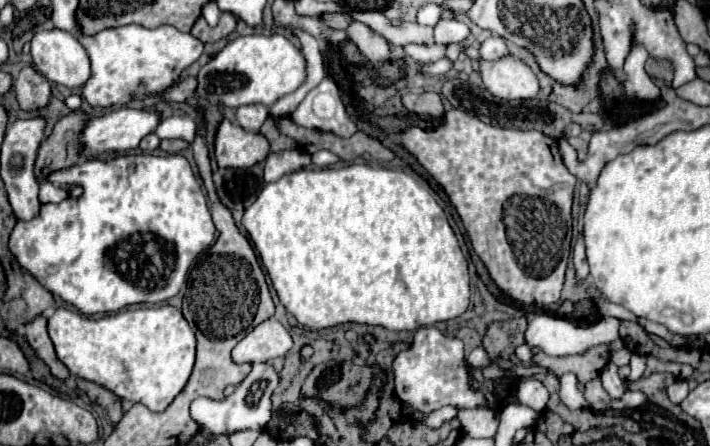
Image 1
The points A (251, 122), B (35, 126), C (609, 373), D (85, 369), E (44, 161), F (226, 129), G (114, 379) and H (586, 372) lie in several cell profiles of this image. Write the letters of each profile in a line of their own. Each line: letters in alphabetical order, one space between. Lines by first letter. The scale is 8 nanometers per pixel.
A
B
C
D G
E
F
H

